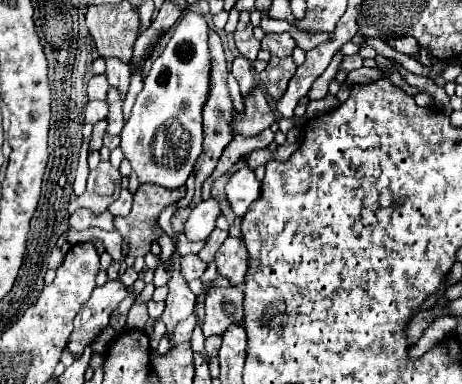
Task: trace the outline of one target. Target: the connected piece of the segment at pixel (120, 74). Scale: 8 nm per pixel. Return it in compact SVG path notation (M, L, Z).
M107 58L107 80L111 86L119 88L121 92L127 92L129 88L129 76L131 76L131 66L121 62L119 58Z

